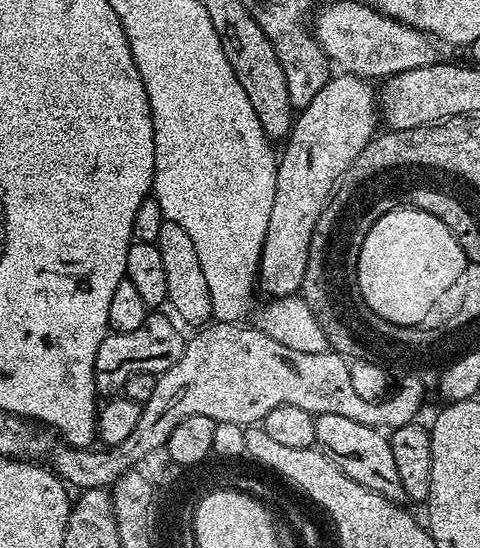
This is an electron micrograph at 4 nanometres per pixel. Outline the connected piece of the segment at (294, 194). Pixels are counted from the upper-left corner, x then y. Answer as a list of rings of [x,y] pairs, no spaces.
[[[341,72],[329,76],[326,87],[310,99],[305,109],[295,114],[292,131],[283,142],[284,153],[279,154],[276,163],[276,186],[274,187],[274,207],[270,207],[270,223],[266,223],[266,239],[260,256],[259,288],[264,288],[269,298],[291,297],[299,294],[300,284],[306,274],[306,263],[310,254],[309,235],[312,233],[312,221],[318,220],[320,204],[326,203],[328,185],[336,181],[336,173],[352,161],[352,153],[361,153],[367,147],[378,125],[378,93],[371,80],[355,77],[352,73]]]

